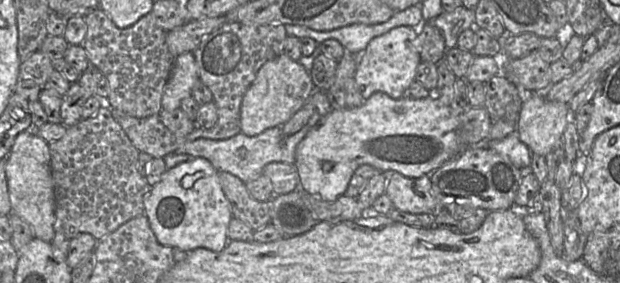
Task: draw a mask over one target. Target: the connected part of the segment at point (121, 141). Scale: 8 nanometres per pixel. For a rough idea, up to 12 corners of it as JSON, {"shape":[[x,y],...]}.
{"shape":[[106,102],[49,143],[54,231],[99,240],[152,186]]}

